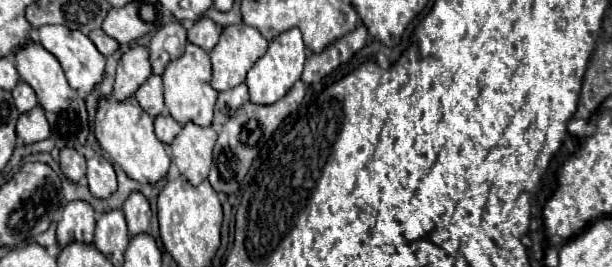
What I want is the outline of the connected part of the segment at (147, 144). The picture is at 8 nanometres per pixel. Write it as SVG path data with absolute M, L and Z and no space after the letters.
M101 98L95 114L95 138L101 150L113 162L117 162L129 178L141 184L155 184L169 170L171 158L167 156L163 142L153 132L153 118L147 116L147 112L143 112L143 108L135 98L127 98L125 102Z

